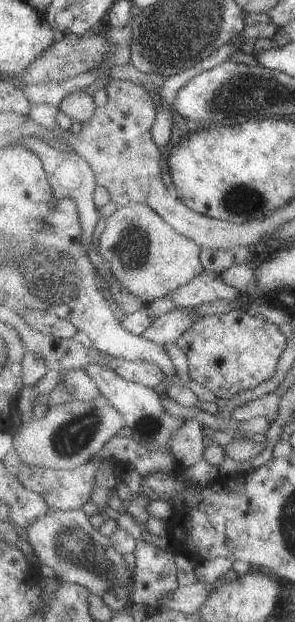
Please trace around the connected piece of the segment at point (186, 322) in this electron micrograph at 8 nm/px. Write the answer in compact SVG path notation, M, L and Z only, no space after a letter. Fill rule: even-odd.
M178 306L156 319L150 329L145 331L143 335L161 346L167 343L178 344L178 340L181 339L182 335L200 319L197 309ZM191 312L195 312L195 315L193 316Z

